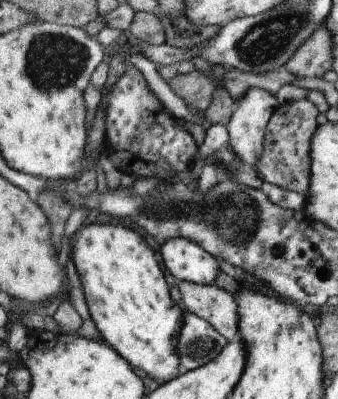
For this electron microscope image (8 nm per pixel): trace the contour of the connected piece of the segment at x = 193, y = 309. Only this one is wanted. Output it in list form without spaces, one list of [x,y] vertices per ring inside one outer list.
[[[178,281],[180,302],[186,311],[205,320],[228,342],[236,340],[237,306],[232,295],[215,284]]]

